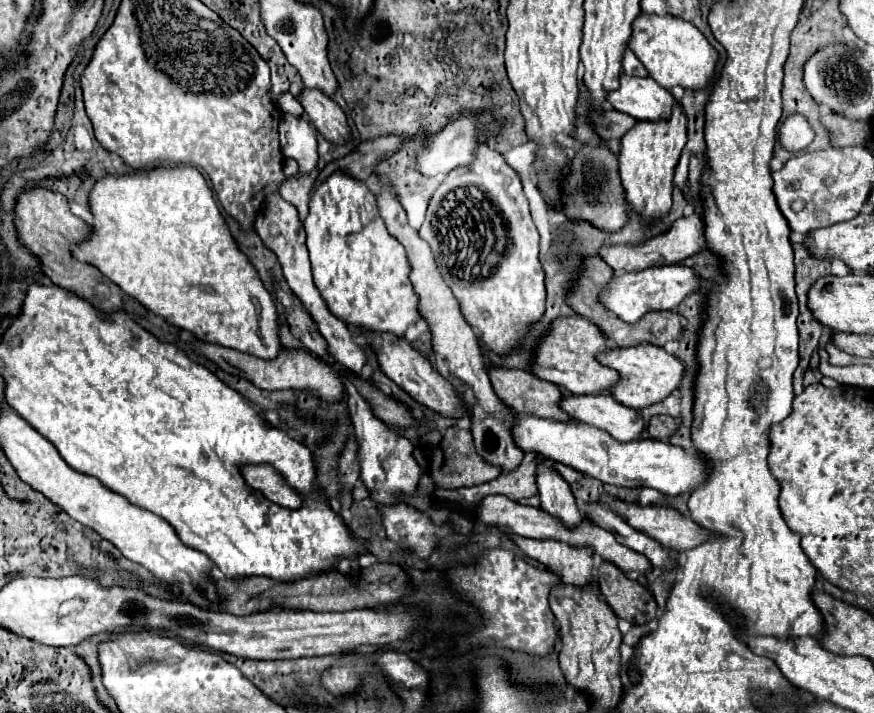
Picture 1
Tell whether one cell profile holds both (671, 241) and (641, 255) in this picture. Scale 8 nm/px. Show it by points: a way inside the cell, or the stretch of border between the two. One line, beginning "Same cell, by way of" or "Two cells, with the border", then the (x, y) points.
Same cell, by way of (640, 252)

